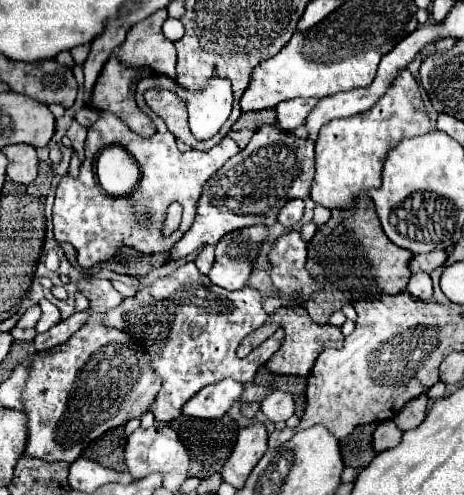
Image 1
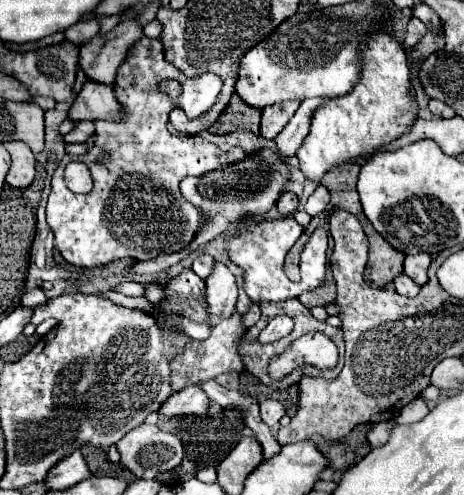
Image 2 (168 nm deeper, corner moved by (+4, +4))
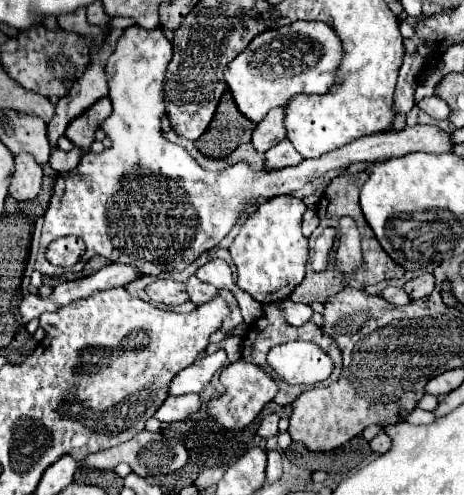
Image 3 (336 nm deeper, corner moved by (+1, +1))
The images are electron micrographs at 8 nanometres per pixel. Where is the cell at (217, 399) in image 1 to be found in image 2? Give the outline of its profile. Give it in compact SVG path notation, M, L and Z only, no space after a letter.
M186 386L184 390L170 394L168 400L158 410L158 414L166 418L188 416L188 414L202 416L206 412L208 412L208 396L204 394L204 390L200 390L200 386Z

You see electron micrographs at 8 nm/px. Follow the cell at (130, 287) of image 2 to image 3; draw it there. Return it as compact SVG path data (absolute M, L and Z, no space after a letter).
M157 279L157 281L149 283L145 291L151 301L165 303L165 305L179 305L179 303L189 301L185 285L177 283L173 279Z

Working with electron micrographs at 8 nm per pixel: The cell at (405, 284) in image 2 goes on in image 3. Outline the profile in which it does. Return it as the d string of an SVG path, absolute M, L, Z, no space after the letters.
M387 287L381 295L393 305L407 305L411 301L411 297L407 295L407 291L403 287Z

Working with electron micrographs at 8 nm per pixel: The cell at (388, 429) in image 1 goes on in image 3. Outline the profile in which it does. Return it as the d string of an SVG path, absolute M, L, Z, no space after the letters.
M381 431L373 441L371 441L371 449L375 453L385 453L387 449L391 449L391 439L385 435L385 431Z

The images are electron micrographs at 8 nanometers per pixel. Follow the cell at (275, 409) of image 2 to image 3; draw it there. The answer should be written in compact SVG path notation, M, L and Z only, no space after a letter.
M269 415L269 417L265 417L263 421L261 421L261 425L259 425L259 429L257 429L257 433L261 435L261 437L273 437L273 435L277 435L277 423L279 423L279 415Z

